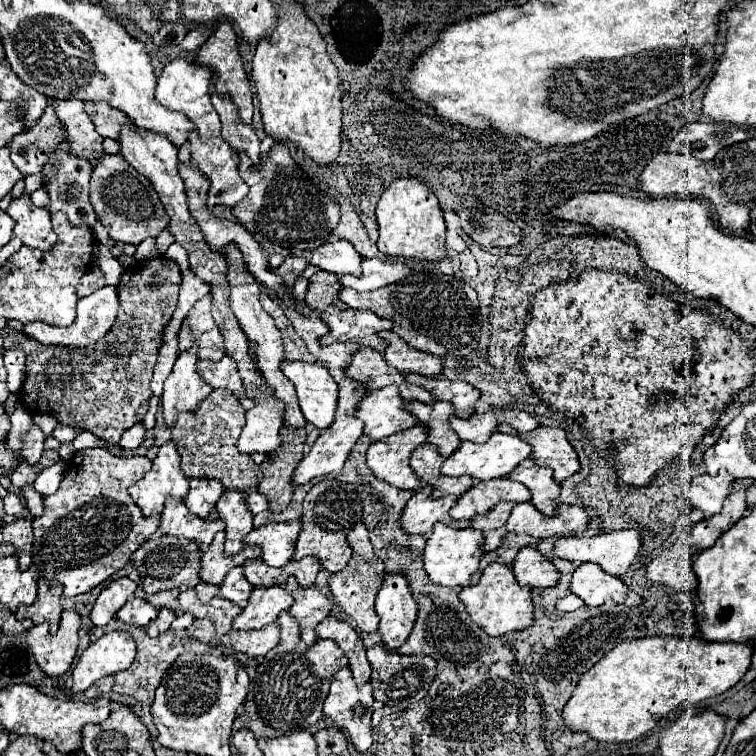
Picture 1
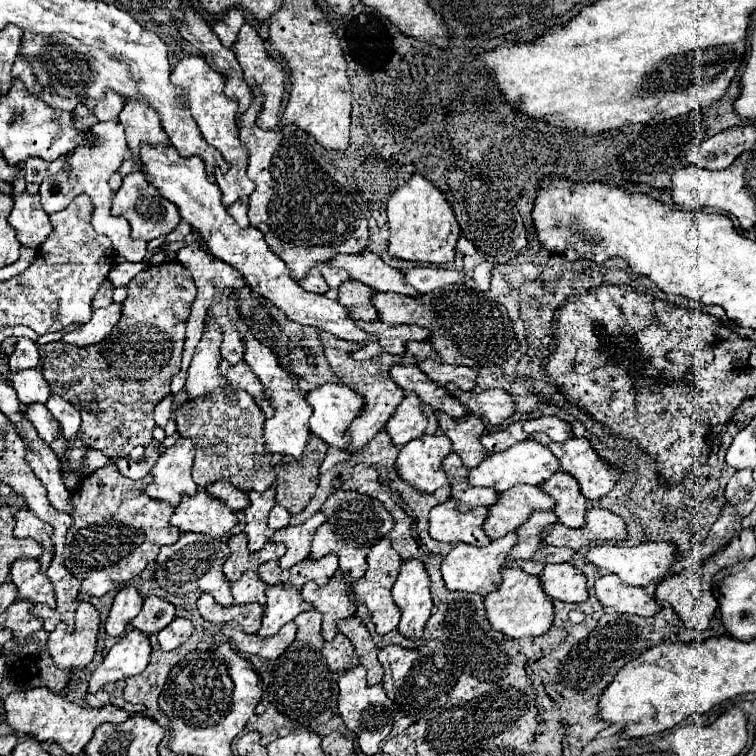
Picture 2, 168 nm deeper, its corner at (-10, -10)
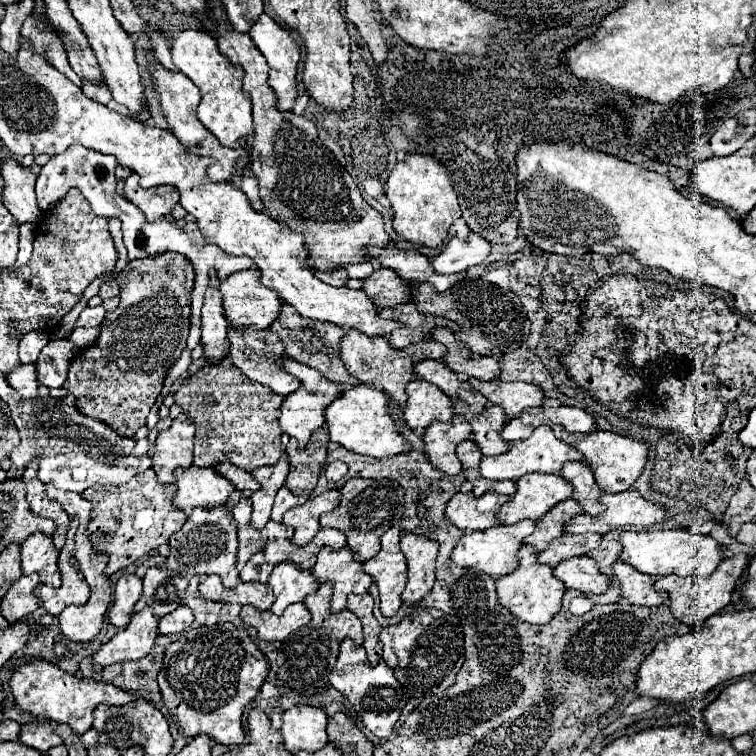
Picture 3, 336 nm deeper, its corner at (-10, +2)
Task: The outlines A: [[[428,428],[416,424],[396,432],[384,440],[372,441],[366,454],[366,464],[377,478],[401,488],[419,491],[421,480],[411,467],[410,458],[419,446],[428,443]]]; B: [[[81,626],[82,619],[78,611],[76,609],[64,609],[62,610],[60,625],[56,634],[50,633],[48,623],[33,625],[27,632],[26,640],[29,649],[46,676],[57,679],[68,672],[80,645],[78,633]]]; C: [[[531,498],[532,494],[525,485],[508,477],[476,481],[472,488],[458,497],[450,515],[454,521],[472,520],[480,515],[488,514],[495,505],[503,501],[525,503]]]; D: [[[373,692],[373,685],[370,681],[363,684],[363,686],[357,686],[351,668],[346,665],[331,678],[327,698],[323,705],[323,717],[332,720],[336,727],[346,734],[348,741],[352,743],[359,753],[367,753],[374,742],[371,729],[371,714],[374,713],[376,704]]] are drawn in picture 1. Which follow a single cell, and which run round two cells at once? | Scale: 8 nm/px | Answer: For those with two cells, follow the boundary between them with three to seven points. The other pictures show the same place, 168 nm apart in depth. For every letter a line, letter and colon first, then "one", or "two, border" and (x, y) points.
A: one
B: one
C: one
D: one

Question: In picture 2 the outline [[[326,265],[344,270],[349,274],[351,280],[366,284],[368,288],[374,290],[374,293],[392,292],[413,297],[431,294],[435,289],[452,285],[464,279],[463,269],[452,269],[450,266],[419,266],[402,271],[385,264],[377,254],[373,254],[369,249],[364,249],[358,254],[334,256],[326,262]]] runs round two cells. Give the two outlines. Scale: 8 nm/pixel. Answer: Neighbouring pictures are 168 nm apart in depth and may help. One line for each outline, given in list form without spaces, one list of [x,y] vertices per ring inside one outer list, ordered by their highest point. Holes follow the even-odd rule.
[[[369,249],[358,254],[334,256],[326,265],[344,270],[351,280],[366,284],[374,293],[392,292],[418,297],[416,289],[404,279],[402,270],[385,264]]]
[[[419,266],[404,270],[403,277],[418,295],[431,294],[435,289],[464,279],[463,269],[452,269],[450,266]]]

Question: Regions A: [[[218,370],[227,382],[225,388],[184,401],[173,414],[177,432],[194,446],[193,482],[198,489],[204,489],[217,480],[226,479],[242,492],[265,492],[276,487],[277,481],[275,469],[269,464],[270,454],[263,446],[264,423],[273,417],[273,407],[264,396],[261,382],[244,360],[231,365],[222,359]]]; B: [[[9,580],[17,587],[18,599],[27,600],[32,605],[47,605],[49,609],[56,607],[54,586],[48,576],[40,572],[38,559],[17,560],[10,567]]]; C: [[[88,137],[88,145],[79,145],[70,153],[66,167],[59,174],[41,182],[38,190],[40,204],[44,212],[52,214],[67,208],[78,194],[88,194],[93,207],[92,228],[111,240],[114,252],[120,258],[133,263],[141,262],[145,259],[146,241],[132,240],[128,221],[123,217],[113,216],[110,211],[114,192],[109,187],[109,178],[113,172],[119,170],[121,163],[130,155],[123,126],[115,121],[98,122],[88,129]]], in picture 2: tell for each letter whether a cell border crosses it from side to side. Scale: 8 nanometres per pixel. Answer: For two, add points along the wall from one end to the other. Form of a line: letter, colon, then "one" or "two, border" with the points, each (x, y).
A: two, border (227, 385), (243, 389), (266, 418)
B: one
C: one

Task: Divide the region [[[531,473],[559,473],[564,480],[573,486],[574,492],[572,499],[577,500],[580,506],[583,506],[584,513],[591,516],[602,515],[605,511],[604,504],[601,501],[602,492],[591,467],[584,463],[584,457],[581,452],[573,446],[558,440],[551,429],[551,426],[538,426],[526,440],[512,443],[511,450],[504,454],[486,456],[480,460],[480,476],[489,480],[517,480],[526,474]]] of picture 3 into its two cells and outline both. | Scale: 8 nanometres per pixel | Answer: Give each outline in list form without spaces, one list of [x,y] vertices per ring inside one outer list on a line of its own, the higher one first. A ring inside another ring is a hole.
[[[544,425],[538,426],[536,430],[533,431],[529,438],[526,440],[517,441],[512,443],[511,450],[504,454],[494,455],[494,456],[486,456],[480,460],[480,476],[483,478],[488,478],[489,480],[501,481],[501,480],[517,480],[526,474],[531,473],[558,473],[563,469],[563,465],[567,462],[571,461],[584,461],[583,454],[573,448],[573,446],[566,444],[561,440],[558,440],[551,429],[551,426]]]
[[[584,461],[567,462],[558,473],[573,486],[572,499],[583,506],[584,513],[591,516],[604,513],[605,507],[601,501],[601,495],[604,493],[595,481],[593,471],[587,463]]]

